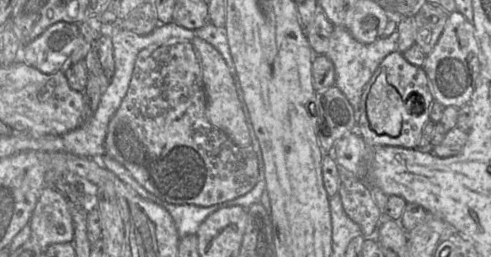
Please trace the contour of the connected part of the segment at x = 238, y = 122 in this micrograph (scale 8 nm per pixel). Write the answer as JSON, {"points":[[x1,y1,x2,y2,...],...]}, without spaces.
{"points":[[201,38,191,41,199,58,204,90,206,93,206,117,217,129,224,132,236,145,249,146,251,137,241,102,230,70,218,50]]}

